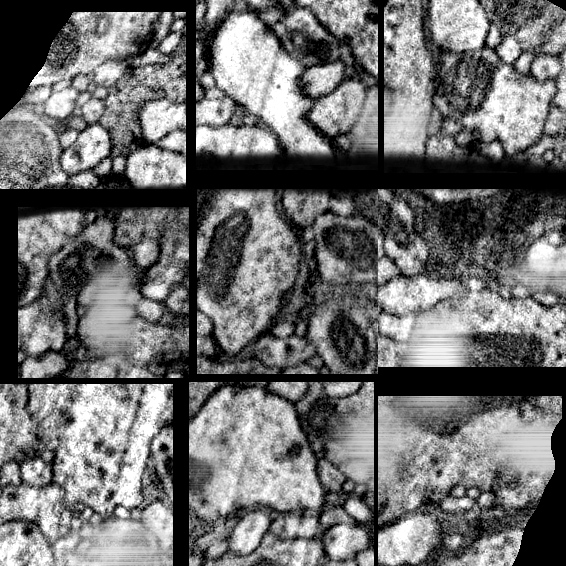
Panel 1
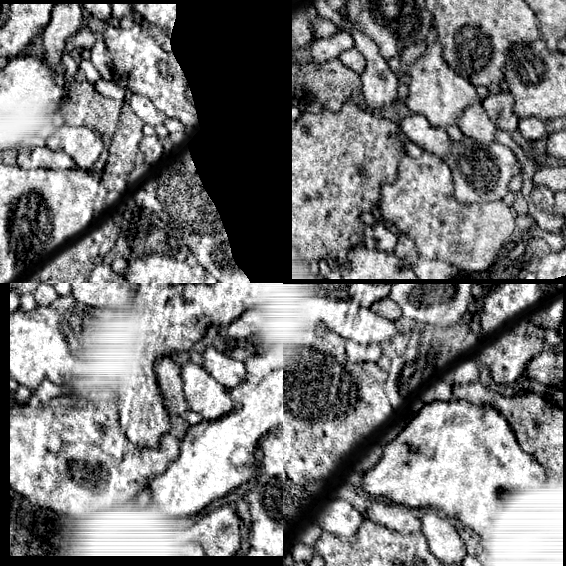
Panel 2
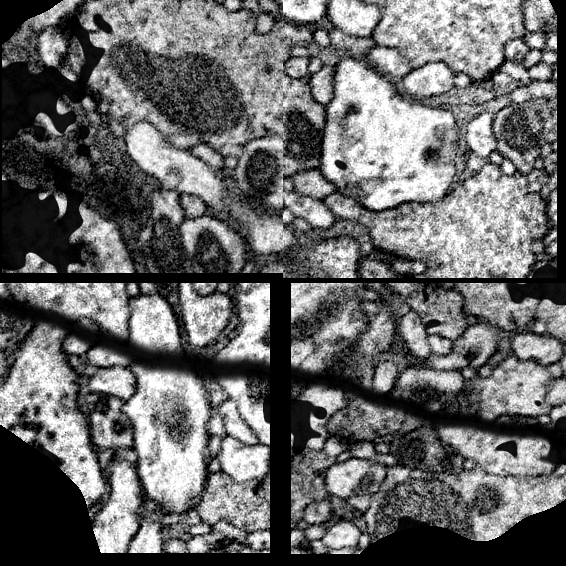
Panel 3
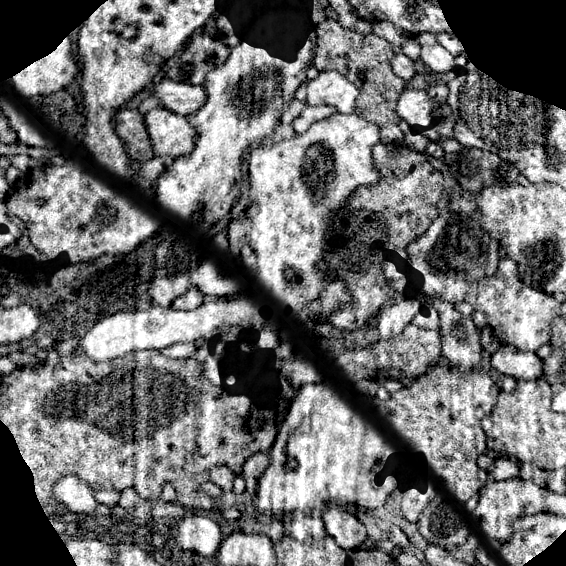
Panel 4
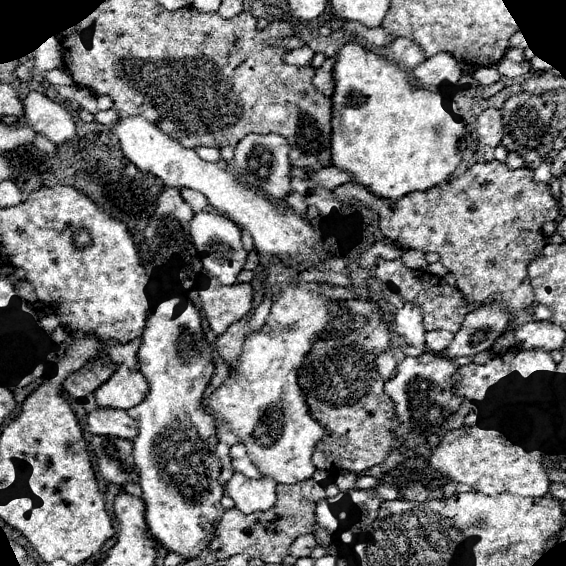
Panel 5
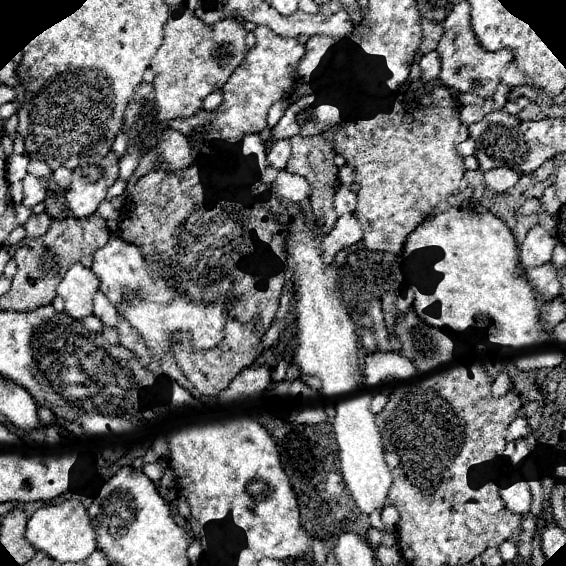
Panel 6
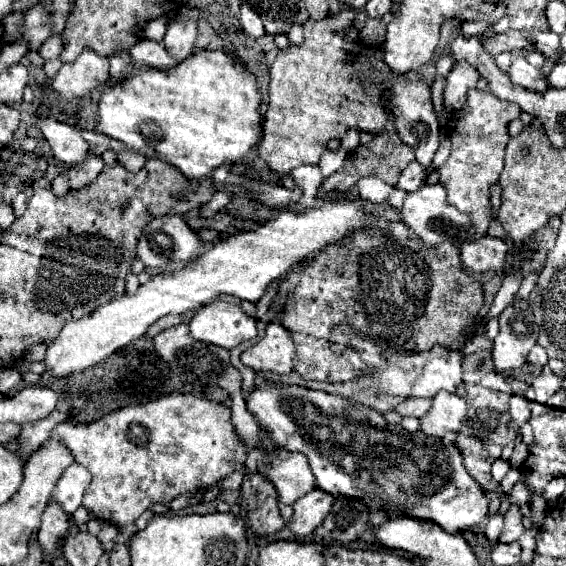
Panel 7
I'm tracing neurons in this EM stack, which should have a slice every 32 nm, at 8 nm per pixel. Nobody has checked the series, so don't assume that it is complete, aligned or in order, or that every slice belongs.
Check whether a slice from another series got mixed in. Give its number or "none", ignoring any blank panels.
none

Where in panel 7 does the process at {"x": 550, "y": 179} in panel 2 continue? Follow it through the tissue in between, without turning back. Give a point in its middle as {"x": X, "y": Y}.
{"x": 507, "y": 41}

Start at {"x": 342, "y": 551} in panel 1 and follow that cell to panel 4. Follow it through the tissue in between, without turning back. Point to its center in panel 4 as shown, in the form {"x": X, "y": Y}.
{"x": 244, "y": 549}

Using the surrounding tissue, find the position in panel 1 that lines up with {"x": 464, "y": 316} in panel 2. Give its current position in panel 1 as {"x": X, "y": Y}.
{"x": 316, "y": 263}

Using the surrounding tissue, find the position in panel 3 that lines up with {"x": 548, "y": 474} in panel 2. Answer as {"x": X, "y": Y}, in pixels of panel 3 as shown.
{"x": 446, "y": 203}

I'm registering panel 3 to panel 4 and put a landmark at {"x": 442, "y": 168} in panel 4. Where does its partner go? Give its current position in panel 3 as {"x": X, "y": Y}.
{"x": 394, "y": 436}

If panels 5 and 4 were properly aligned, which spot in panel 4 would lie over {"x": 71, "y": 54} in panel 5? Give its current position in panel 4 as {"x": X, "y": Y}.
{"x": 1, "y": 393}

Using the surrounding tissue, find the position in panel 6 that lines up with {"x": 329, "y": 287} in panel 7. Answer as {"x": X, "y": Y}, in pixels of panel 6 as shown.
{"x": 252, "y": 296}

